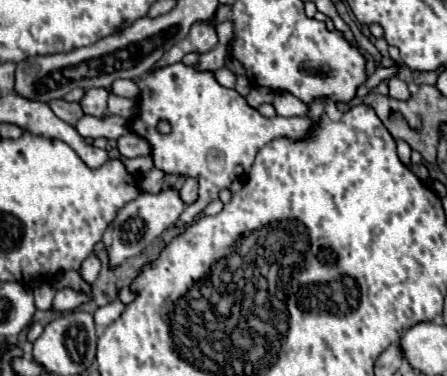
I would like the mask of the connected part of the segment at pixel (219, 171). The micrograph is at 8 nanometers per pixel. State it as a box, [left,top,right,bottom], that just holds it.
[130,62,316,226]

